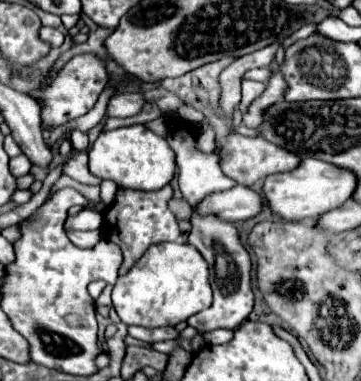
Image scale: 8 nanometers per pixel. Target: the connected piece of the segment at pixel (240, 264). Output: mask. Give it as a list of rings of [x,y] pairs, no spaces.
[[[192,213],[190,221],[192,221],[192,231],[188,235],[188,243],[194,245],[206,259],[210,267],[210,285],[214,291],[212,307],[188,319],[188,325],[198,331],[190,339],[192,353],[198,353],[200,349],[206,347],[204,333],[214,331],[214,329],[236,329],[250,315],[252,305],[254,305],[254,295],[252,295],[252,285],[250,285],[250,255],[242,247],[236,227],[212,215],[202,217],[198,213]]]

